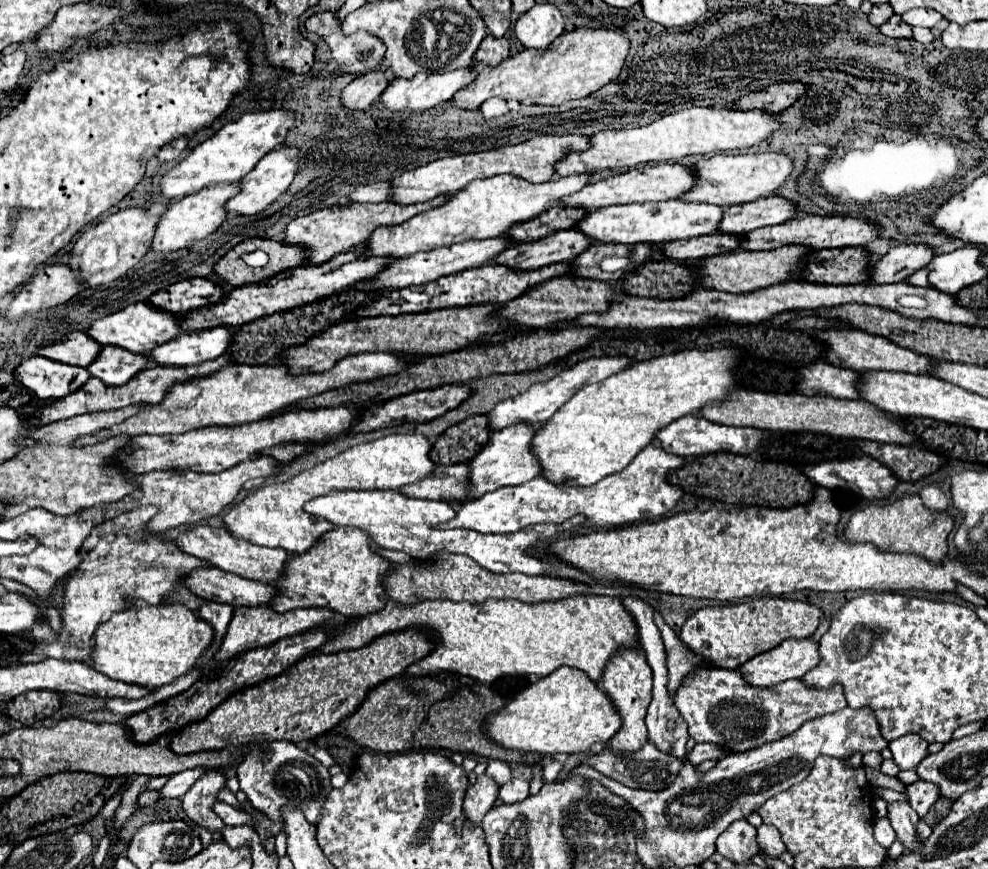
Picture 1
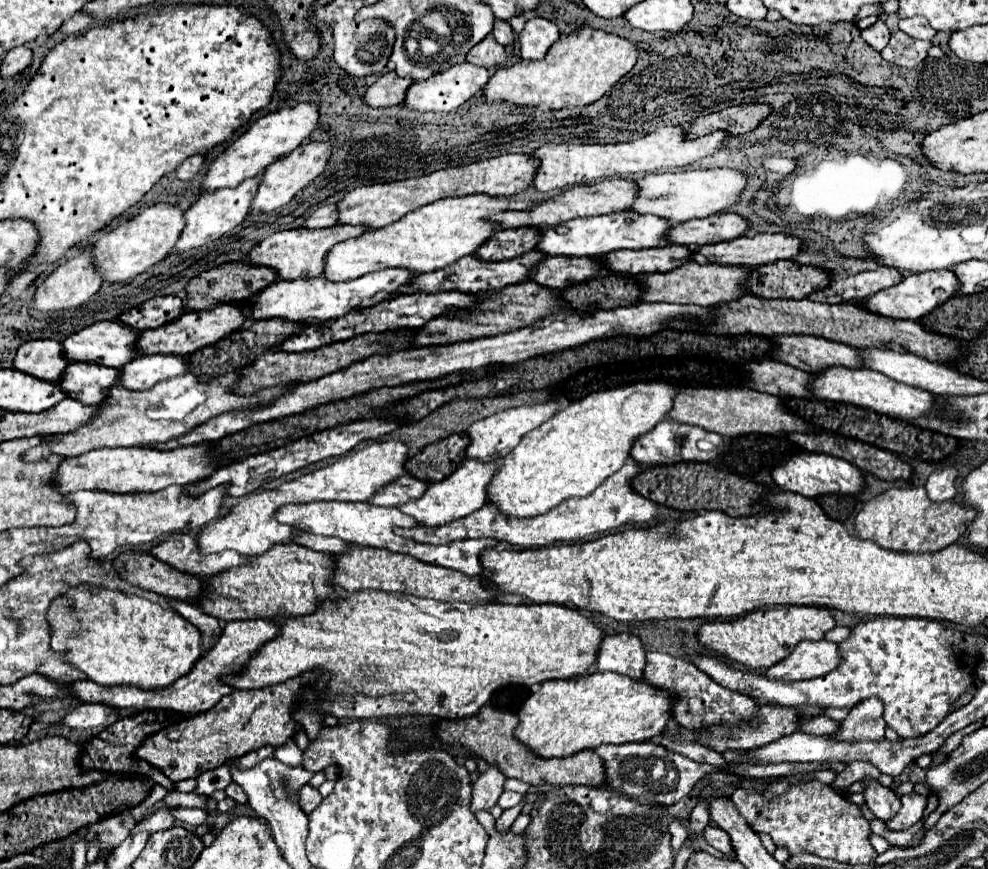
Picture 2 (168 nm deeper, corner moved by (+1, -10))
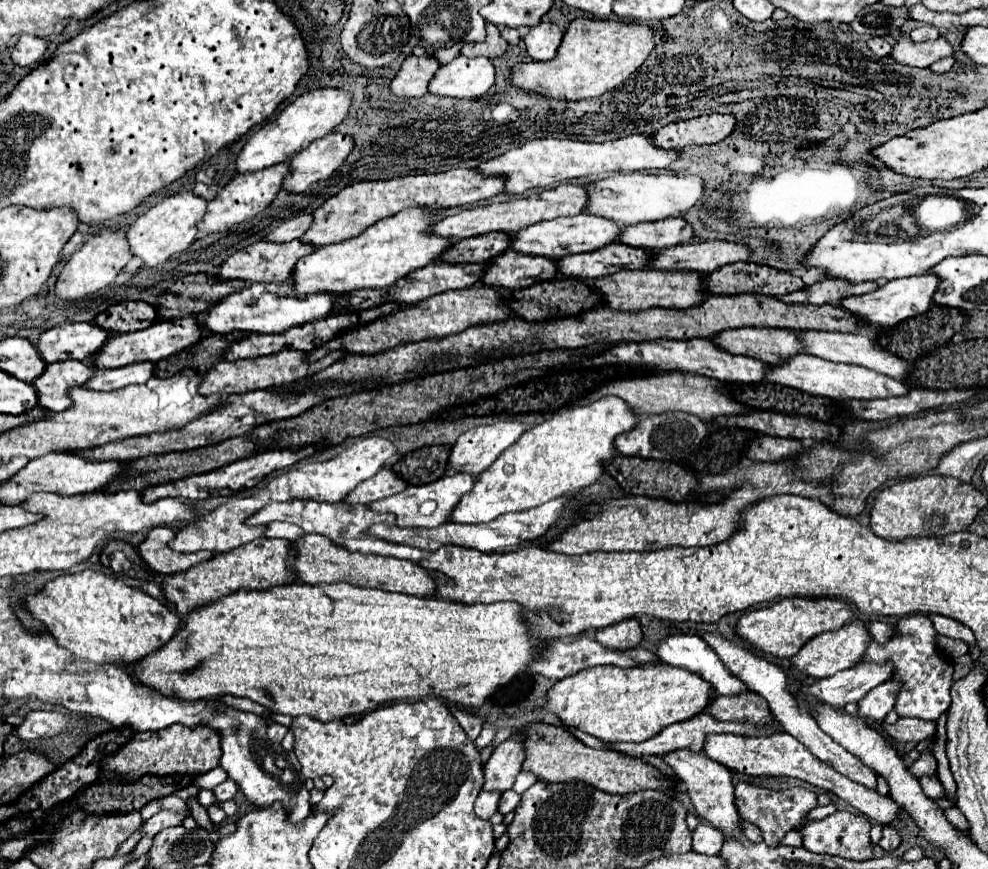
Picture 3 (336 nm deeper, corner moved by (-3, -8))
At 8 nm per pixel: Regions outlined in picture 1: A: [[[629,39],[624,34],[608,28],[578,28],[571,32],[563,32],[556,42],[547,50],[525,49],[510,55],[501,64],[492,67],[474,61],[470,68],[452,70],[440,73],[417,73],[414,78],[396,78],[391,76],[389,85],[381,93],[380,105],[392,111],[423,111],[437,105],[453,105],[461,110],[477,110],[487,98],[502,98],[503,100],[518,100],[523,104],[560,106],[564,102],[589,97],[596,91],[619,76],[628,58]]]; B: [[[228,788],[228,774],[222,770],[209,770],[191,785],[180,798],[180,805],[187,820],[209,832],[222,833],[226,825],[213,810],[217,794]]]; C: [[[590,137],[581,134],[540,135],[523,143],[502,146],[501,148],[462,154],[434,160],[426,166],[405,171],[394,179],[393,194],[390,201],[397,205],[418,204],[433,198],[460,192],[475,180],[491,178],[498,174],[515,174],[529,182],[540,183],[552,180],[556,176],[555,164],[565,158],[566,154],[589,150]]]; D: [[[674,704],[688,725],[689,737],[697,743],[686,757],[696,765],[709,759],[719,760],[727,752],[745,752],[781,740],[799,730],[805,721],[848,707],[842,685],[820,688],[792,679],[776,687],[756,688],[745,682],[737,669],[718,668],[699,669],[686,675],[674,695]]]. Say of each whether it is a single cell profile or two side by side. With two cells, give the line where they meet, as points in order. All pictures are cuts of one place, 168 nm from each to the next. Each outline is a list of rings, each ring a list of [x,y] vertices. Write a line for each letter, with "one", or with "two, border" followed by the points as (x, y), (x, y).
A: two, border (471, 68), (474, 75), (472, 80), (461, 87), (447, 103)
B: one
C: one
D: two, border (697, 743), (713, 743), (720, 746), (726, 752)

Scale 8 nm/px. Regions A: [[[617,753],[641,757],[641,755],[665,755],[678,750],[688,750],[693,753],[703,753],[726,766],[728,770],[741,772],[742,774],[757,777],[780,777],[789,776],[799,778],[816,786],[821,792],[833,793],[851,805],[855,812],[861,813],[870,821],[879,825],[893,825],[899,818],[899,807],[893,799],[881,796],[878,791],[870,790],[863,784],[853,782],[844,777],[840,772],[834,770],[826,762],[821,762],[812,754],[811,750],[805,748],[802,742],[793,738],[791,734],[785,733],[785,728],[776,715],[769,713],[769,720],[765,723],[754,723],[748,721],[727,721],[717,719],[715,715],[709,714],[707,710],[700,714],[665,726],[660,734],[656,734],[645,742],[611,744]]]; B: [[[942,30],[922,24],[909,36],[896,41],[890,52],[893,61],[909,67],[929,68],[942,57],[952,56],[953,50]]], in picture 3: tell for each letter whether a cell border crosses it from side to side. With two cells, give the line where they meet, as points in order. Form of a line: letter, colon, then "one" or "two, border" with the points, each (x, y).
A: two, border (784, 733), (777, 733), (771, 736), (717, 733), (706, 739), (703, 752)
B: two, border (942, 34), (924, 41), (916, 41), (908, 37)

